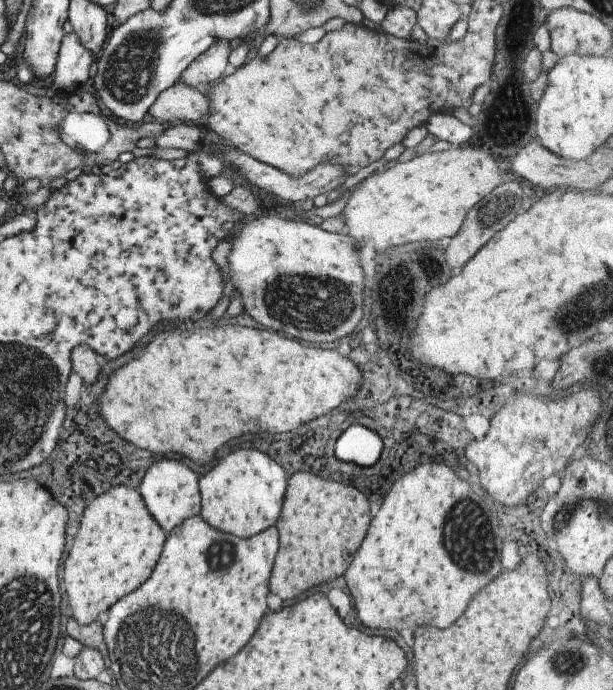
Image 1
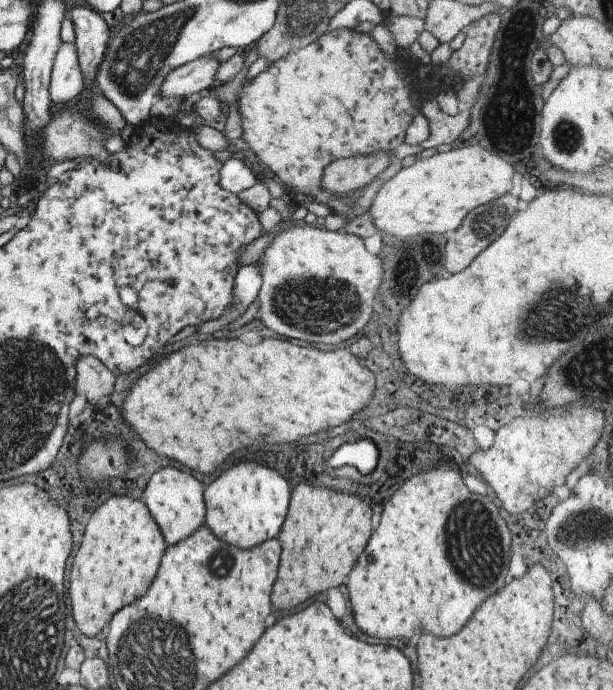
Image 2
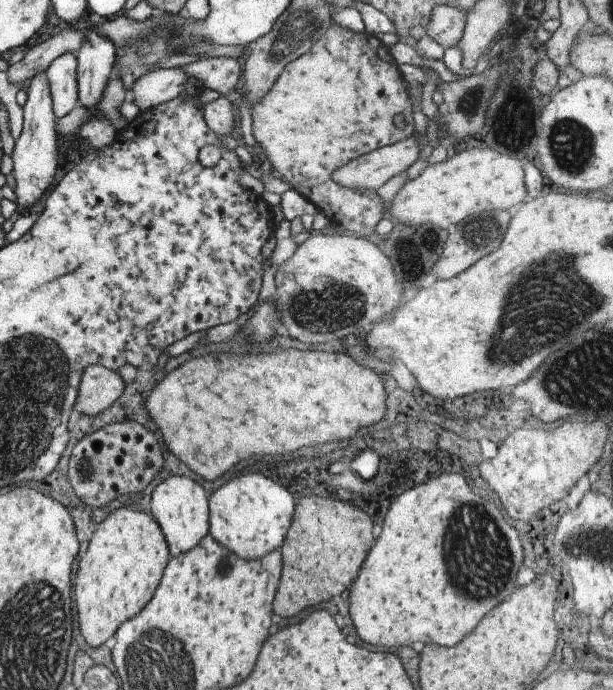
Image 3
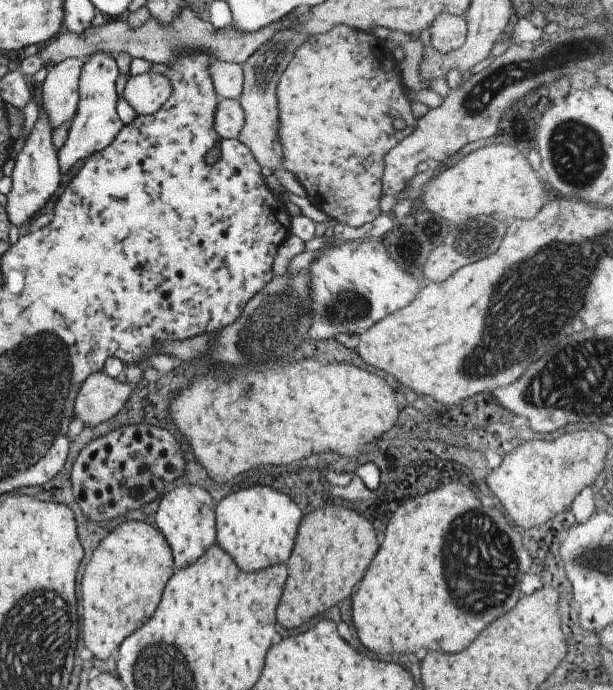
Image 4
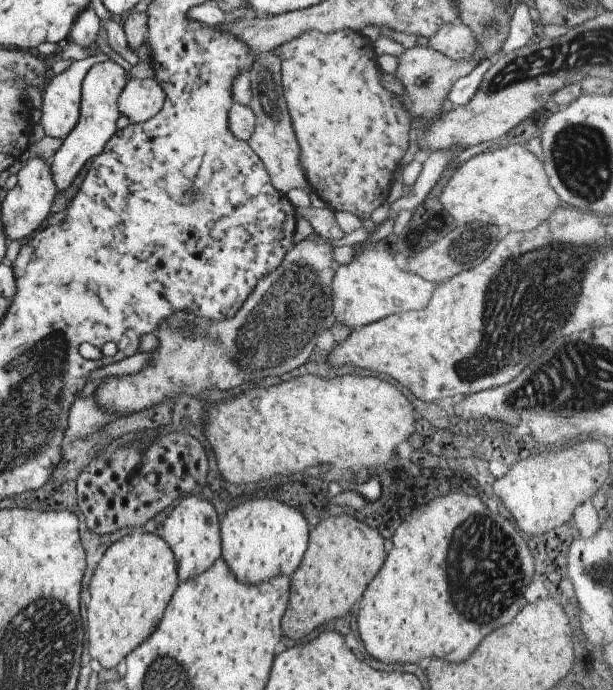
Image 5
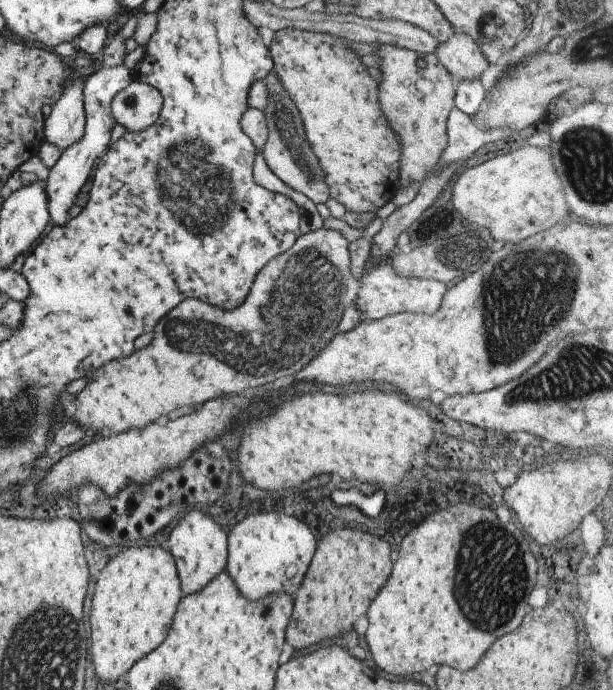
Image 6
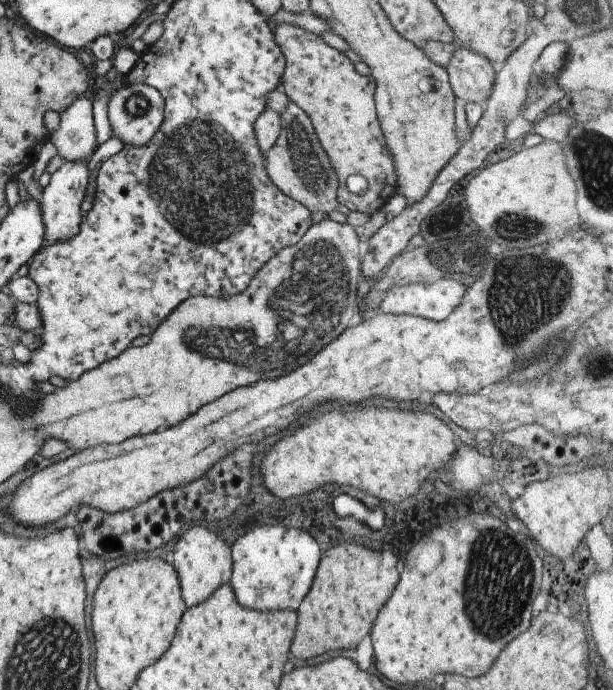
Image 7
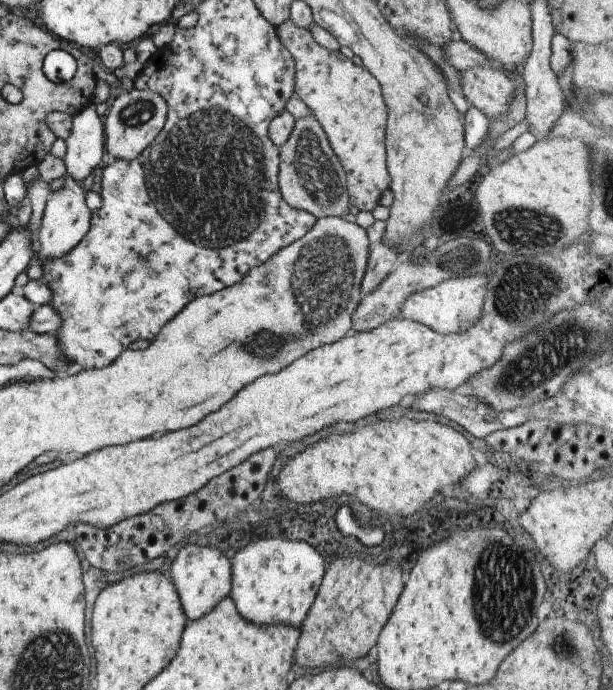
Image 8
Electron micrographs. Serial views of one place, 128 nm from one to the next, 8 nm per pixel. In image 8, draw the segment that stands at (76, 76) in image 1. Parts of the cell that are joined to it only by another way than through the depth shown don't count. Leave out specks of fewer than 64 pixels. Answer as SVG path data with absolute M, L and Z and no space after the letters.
M90 104L72 117L72 131L65 140L67 144L66 155L63 157L67 174L79 183L84 182L87 176L102 162L105 150L105 132L101 116L96 113L95 105Z

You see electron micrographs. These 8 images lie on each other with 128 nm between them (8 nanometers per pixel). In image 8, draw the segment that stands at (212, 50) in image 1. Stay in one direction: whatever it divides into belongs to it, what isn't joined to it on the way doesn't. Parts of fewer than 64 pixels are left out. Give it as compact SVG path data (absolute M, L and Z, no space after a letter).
M131 86L114 97L108 116L103 121L105 150L112 160L133 161L160 134L166 124L168 107L166 101L154 91L136 89Z

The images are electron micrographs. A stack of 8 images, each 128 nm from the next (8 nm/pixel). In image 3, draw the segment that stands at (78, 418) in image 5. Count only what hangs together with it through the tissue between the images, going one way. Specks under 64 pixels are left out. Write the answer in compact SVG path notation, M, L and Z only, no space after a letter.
M96 364L88 366L79 384L74 408L81 414L96 416L120 398L124 386L118 372Z

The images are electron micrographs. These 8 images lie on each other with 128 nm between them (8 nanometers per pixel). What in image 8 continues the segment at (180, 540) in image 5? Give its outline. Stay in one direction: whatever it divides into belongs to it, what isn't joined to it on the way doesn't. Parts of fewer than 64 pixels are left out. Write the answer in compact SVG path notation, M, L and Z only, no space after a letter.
M185 545L179 552L168 570L168 576L176 587L179 599L187 616L187 619L195 621L196 619L206 616L209 612L212 612L212 608L216 606L221 600L231 595L231 561L222 554L219 549L200 547L197 545Z

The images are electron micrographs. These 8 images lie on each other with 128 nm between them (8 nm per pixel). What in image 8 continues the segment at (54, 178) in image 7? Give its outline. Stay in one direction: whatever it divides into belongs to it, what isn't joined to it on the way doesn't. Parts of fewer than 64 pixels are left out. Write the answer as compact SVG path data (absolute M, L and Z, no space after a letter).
M72 177L67 178L61 190L51 192L40 222L39 241L36 245L36 261L39 264L62 258L86 236L93 211L86 204L85 194L82 183L75 181Z

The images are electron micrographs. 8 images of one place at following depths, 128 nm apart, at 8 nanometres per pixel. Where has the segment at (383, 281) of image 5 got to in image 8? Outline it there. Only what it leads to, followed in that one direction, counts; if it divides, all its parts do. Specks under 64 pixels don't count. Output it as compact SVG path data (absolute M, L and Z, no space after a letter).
M489 272L446 279L434 288L411 294L400 313L405 319L418 321L440 334L464 332L483 316L488 283Z

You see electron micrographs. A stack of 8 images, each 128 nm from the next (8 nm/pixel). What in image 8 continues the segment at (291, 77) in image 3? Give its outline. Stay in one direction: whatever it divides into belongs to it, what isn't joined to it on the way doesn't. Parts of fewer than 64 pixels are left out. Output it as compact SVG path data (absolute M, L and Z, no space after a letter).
M292 19L283 22L277 33L281 43L290 51L295 62L295 94L308 105L312 116L326 130L326 136L341 158L347 172L347 185L351 205L360 211L372 211L379 204L382 192L391 185L391 176L387 167L385 149L385 130L388 118L388 107L381 92L379 80L368 72L366 67L356 65L340 51L330 51L312 37L312 33L304 27L296 26Z

